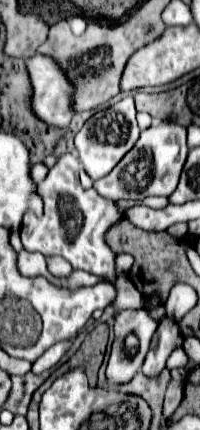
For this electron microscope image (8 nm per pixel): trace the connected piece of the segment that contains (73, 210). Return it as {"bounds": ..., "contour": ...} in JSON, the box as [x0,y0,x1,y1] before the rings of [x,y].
{"bounds":[20,154,122,282],"contour":[[[62,154],[36,190],[44,202],[44,212],[42,216],[36,216],[34,212],[24,214],[20,230],[22,246],[30,252],[42,252],[44,256],[60,254],[72,264],[72,268],[86,270],[114,282],[116,254],[104,242],[104,234],[122,216],[112,200],[98,196],[94,190],[82,190],[78,178],[78,158],[74,154]]]}

